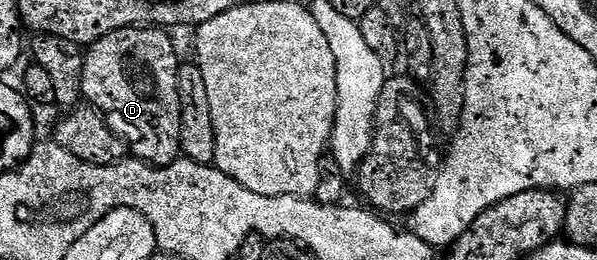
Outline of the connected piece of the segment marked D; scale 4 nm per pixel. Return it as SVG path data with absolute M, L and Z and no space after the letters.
M123 28L122 30L114 30L114 34L106 34L106 38L102 38L98 42L94 42L83 53L84 69L80 77L80 91L83 99L87 101L91 107L97 112L103 114L112 131L124 141L127 151L131 153L137 160L144 160L153 166L163 166L172 164L181 155L180 150L180 103L178 102L178 78L180 77L180 66L182 63L181 57L176 57L176 48L172 45L172 40L167 31L163 28Z

